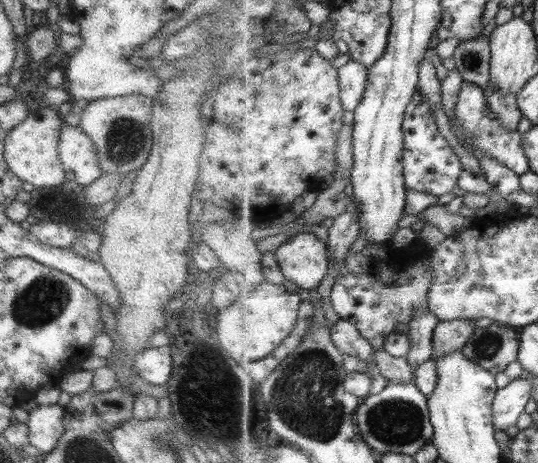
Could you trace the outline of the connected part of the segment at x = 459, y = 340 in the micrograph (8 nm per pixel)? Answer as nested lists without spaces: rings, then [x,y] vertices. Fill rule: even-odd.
[[[475,320],[441,321],[435,330],[433,360],[438,360],[440,355],[463,349],[468,340],[475,336],[476,330]]]

